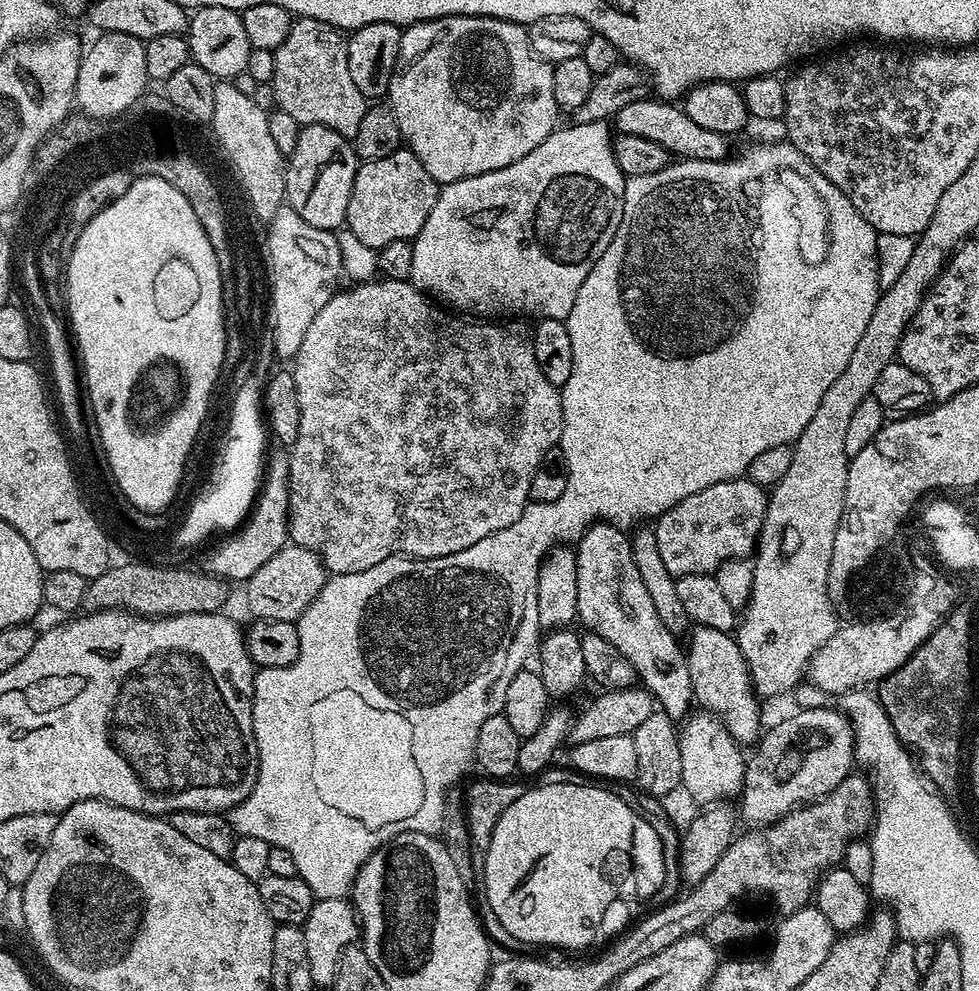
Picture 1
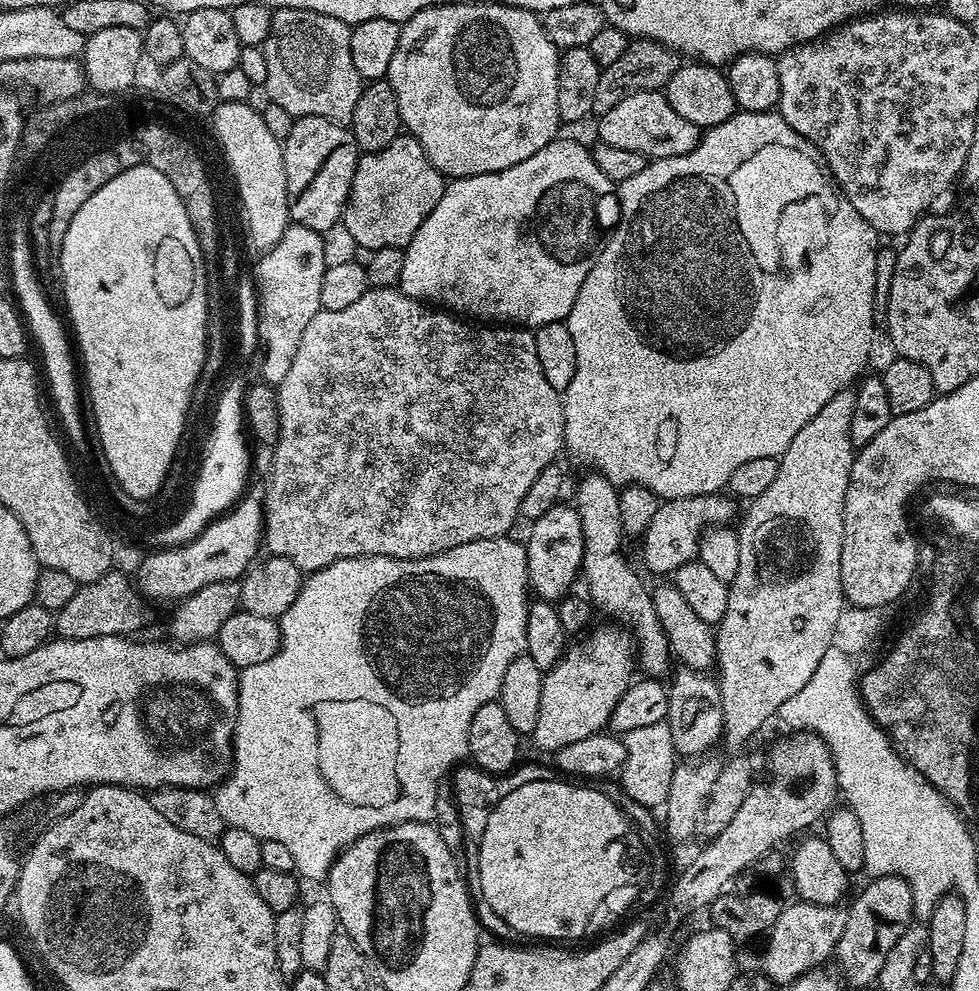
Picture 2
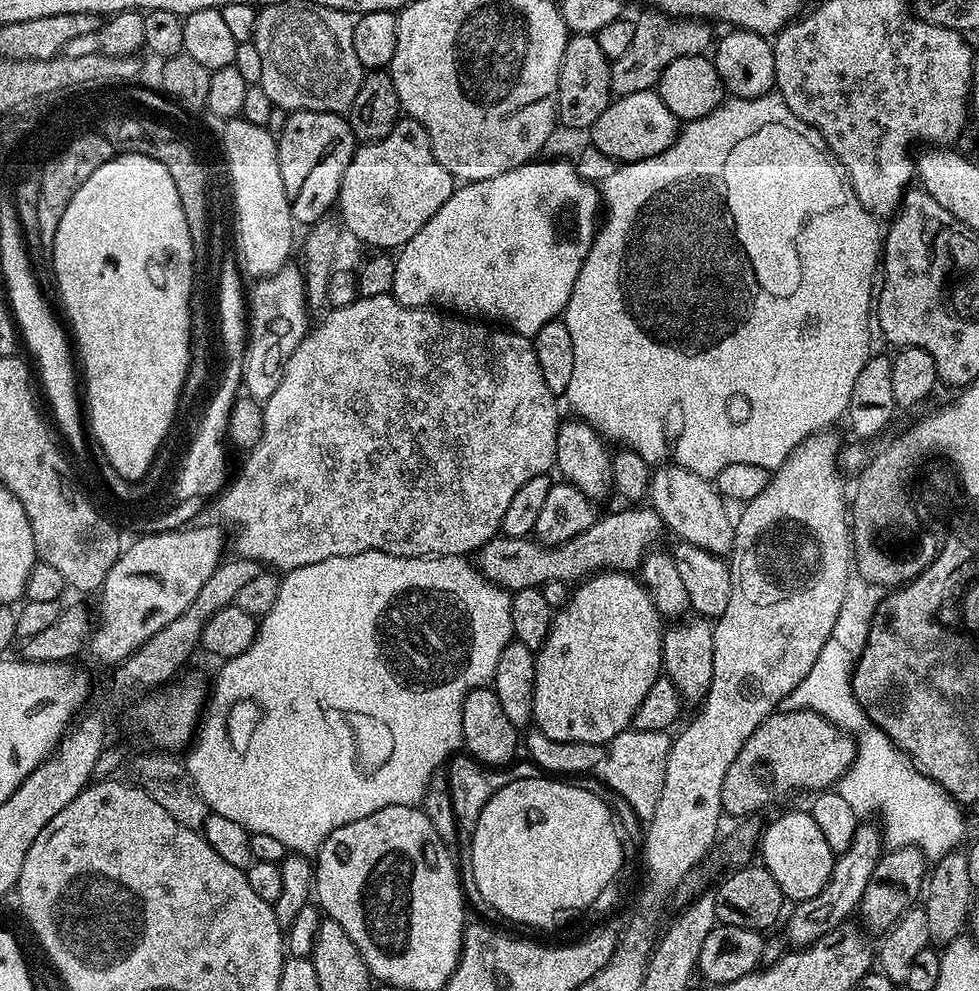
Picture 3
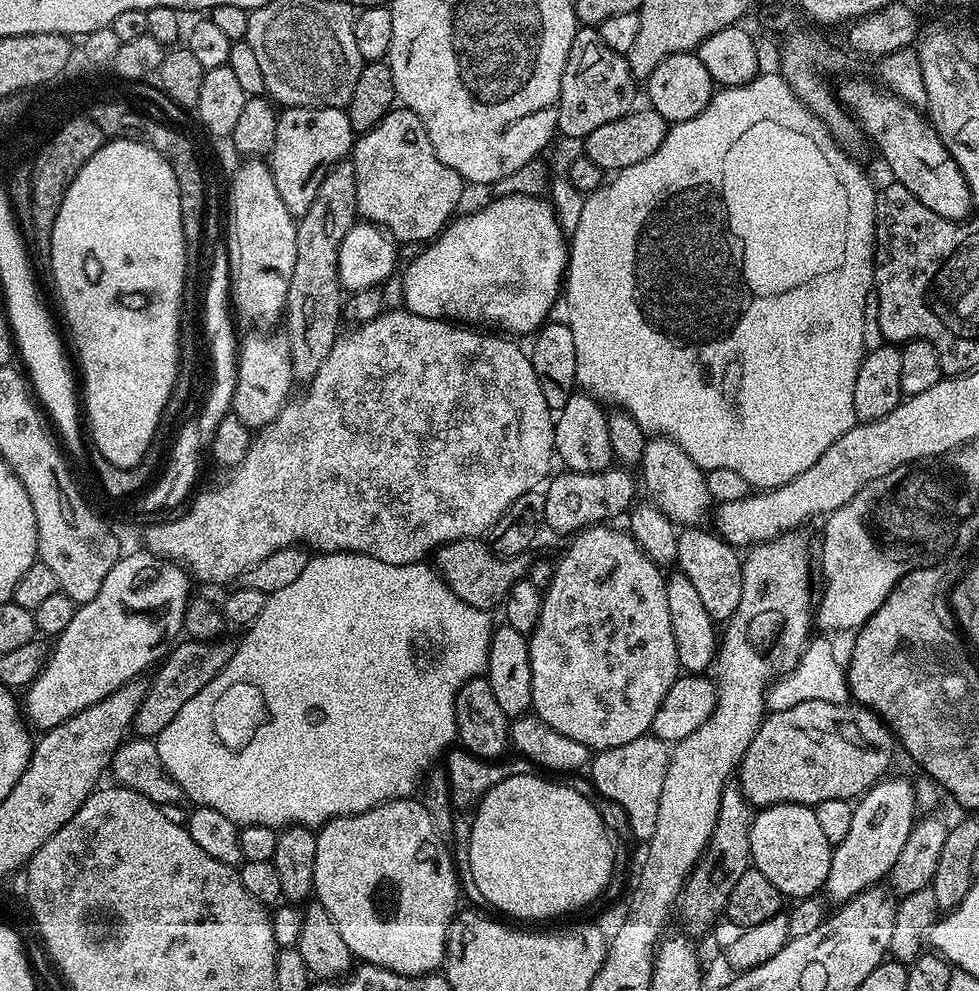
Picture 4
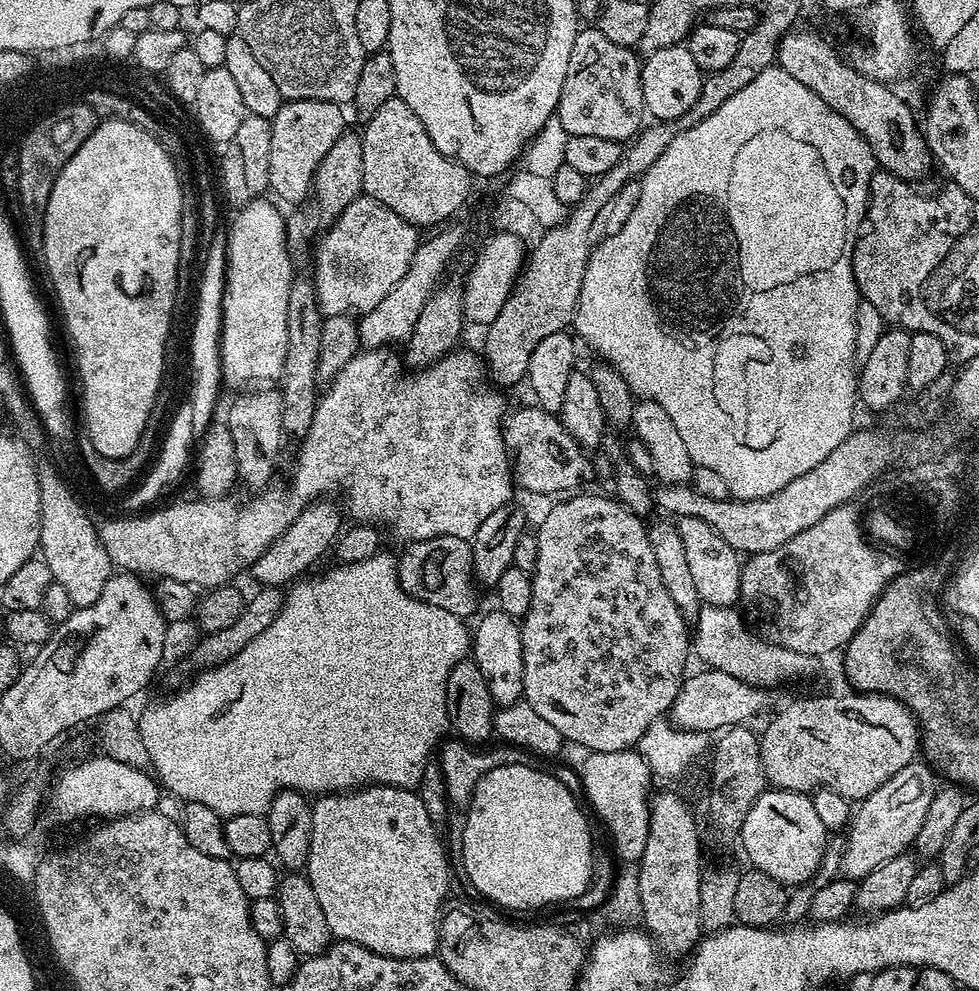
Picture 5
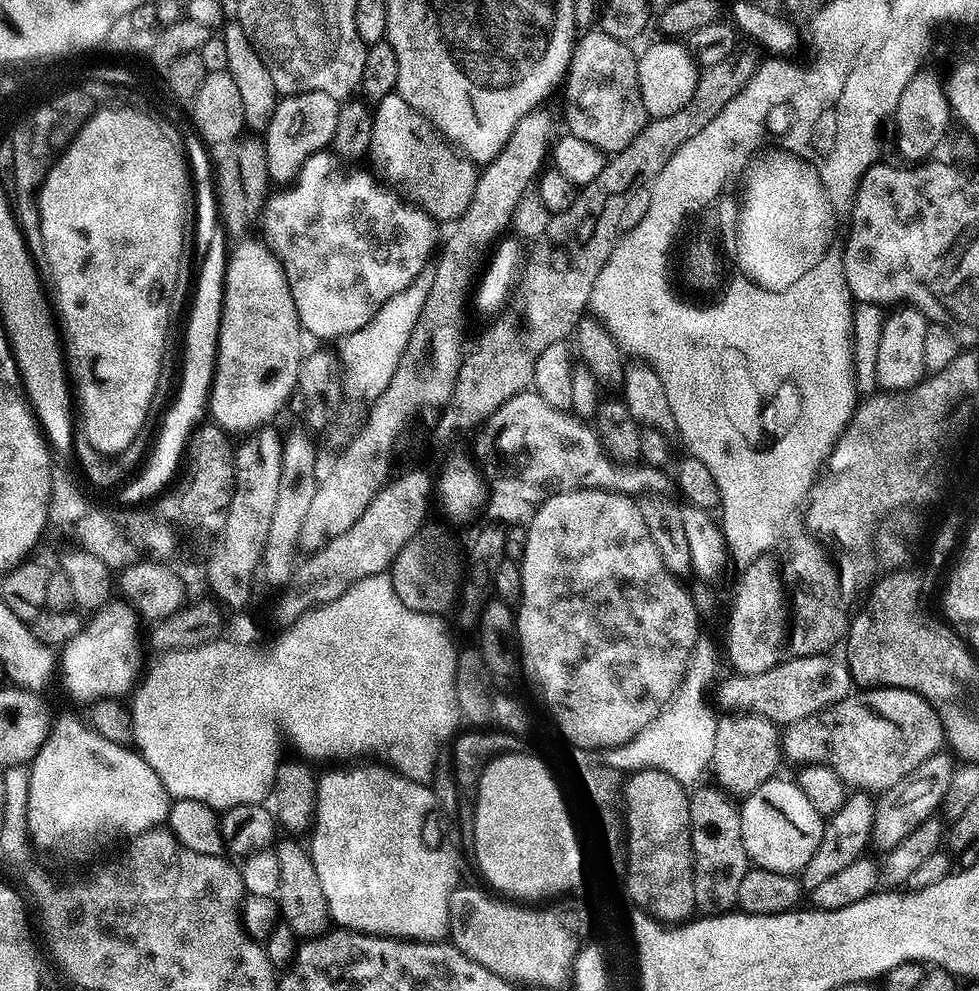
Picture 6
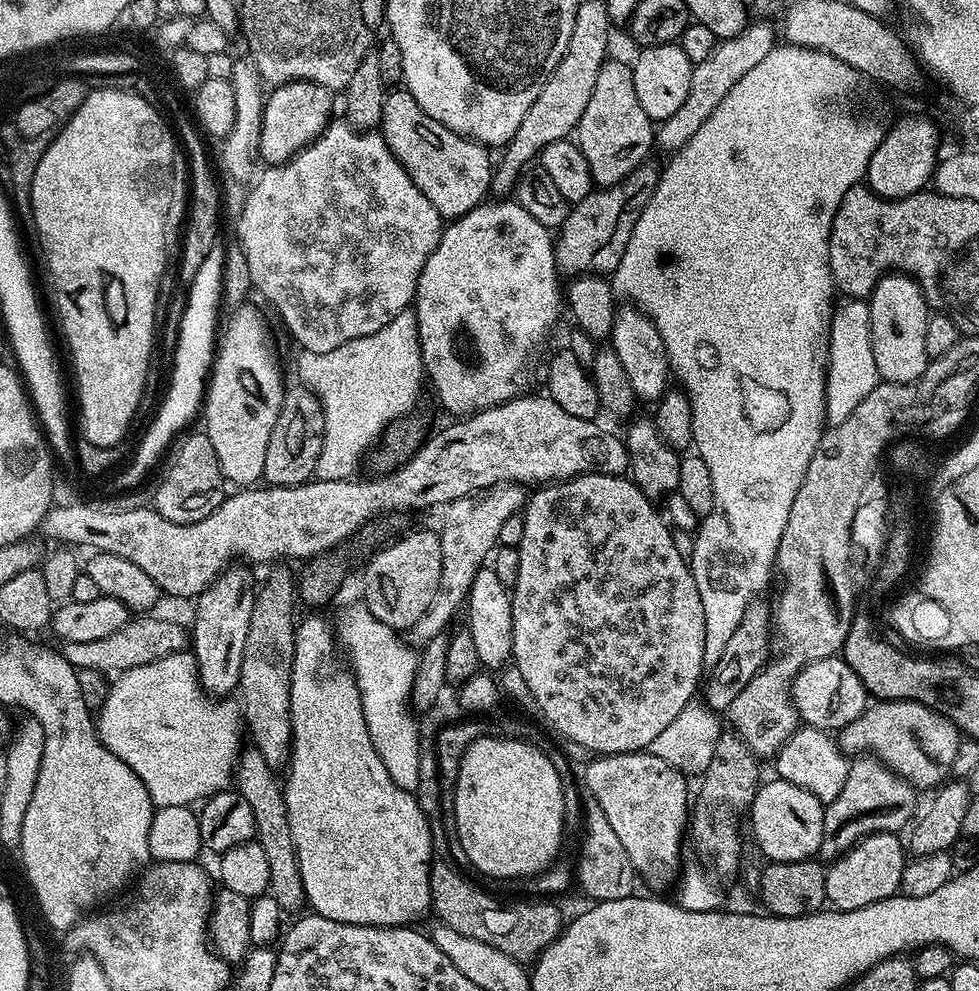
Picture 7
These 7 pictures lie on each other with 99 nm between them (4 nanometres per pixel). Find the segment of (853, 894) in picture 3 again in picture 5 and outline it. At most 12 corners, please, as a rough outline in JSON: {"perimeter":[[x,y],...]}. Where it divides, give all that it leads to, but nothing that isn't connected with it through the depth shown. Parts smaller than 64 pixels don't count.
{"perimeter":[[913,762],[859,801],[843,879],[915,845],[937,773]]}

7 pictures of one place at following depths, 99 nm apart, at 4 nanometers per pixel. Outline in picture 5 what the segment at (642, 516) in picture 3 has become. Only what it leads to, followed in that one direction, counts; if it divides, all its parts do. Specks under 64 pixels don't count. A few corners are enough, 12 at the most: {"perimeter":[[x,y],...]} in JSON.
{"perimeter":[[411,541],[396,573],[406,594],[461,618],[477,615],[472,546]]}

